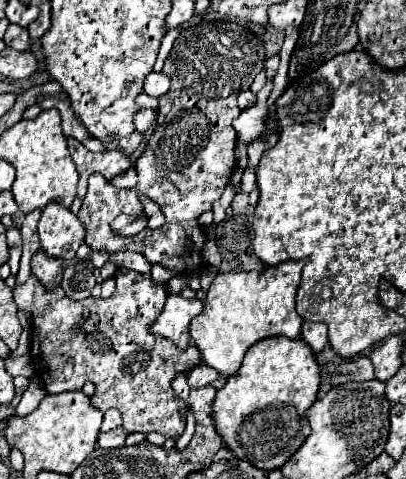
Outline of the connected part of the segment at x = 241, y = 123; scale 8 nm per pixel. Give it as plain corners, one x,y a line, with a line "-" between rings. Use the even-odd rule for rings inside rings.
268,79
268,91
262,89
258,93
258,105
246,109
240,113
240,117
234,121
234,129
238,133
238,139
244,143
252,143
264,129
266,129
266,115
268,115
268,97
272,91
272,79

